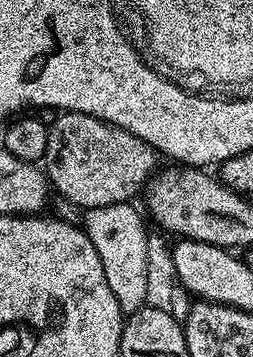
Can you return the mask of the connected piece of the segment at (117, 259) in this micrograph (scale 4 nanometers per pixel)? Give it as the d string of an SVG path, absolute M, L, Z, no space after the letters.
M131 202L105 207L89 207L83 212L83 229L90 237L98 257L102 261L102 273L106 273L106 282L110 285L114 297L118 297L121 311L131 313L140 310L146 304L146 249L148 248L149 228L144 228L145 216Z

